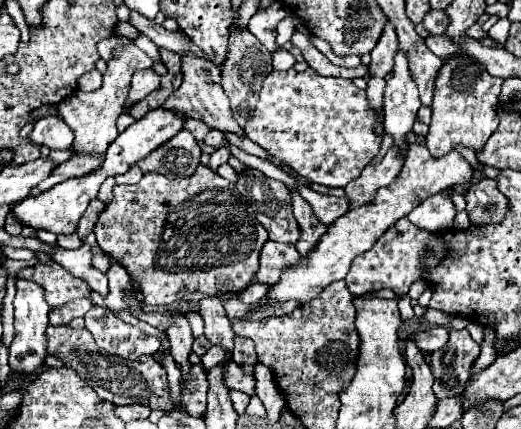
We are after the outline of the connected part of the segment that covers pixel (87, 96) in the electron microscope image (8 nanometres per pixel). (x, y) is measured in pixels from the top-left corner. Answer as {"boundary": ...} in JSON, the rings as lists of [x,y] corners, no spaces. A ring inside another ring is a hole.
{"boundary":[[[135,44],[117,48],[113,52],[113,58],[107,62],[107,72],[103,74],[103,86],[101,88],[97,88],[93,92],[75,92],[69,98],[65,98],[63,102],[59,102],[57,110],[75,134],[75,142],[71,146],[73,156],[75,154],[103,154],[107,150],[107,146],[119,134],[115,122],[117,122],[119,114],[123,112],[125,100],[127,100],[127,90],[129,90],[133,74],[137,70],[149,68],[151,64],[153,64],[151,58],[143,50],[139,50]]]}

